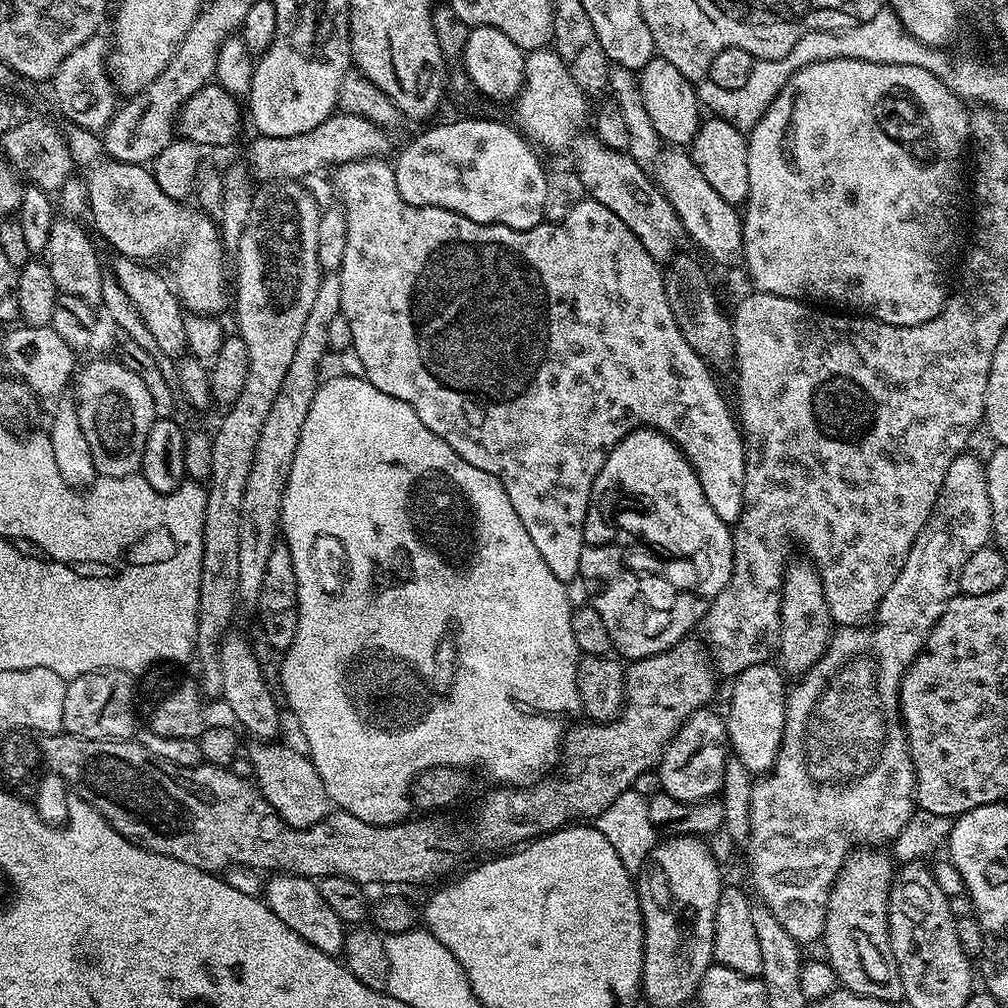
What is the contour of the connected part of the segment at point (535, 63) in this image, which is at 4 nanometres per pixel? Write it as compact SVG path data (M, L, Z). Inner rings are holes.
M541 46L536 49L535 52L527 53L525 62L524 62L524 85L520 88L520 93L516 96L516 99L514 101L514 107L516 107L516 120L515 123L519 125L519 127L523 130L523 133L529 137L529 139L533 142L539 145L541 149L549 148L552 152L560 152L563 150L571 149L572 145L576 142L576 137L581 135L582 129L580 128L583 126L584 123L589 123L590 120L590 108L588 112L588 103L590 103L589 97L585 94L582 89L578 86L578 82L574 82L574 78L570 78L570 70L566 70L566 66L562 62L562 58L558 58L558 54L555 50L553 50L551 47L548 46Z

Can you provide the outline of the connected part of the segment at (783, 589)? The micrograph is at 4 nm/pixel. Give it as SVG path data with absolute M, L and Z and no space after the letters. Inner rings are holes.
M807 558L793 559L785 567L784 583L780 585L780 642L778 664L785 673L803 674L822 658L834 635L832 612L822 590L822 578L816 565Z

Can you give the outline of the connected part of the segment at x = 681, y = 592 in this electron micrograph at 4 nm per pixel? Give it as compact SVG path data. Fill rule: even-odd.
M638 428L626 438L622 438L622 442L618 442L615 452L611 452L606 458L598 478L594 478L588 513L584 519L584 545L582 546L579 575L579 579L584 580L585 586L588 587L589 597L587 596L587 599L592 608L598 610L602 623L606 625L606 631L610 633L613 649L617 653L620 651L619 655L625 661L631 662L670 650L679 640L685 639L691 633L688 631L695 624L697 627L703 621L704 616L708 613L708 607L714 602L714 598L718 598L718 594L722 594L726 582L730 582L733 560L732 528L726 522L722 522L722 518L718 518L718 514L714 514L710 502L706 502L706 494L702 494L702 482L696 471L693 470L692 463L680 453L680 447L669 436L664 436L653 428Z

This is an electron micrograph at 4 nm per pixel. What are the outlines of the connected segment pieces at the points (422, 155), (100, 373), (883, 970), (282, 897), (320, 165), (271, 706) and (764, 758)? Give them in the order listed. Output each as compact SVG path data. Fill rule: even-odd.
M452 120L426 129L394 160L398 194L410 206L445 208L470 218L470 222L511 228L516 224L538 226L544 220L546 206L546 168L536 157L537 149L509 124Z
M119 359L96 360L83 368L84 365L74 380L74 399L78 422L82 422L82 434L86 434L86 442L90 442L97 473L114 478L137 475L146 450L146 438L157 420L150 393L142 378L138 378L134 370L126 370Z
M860 846L848 853L844 868L830 890L822 945L823 955L843 987L866 998L900 1002L904 1000L900 968L888 947L888 891L894 879L892 864L893 857L876 846Z
M288 872L269 875L262 899L271 912L278 914L278 918L282 918L282 922L286 922L286 926L290 926L294 934L310 942L310 946L322 950L322 954L327 956L339 957L343 953L346 926L322 898L319 883L315 879L292 876Z
M337 111L331 116L327 116L314 130L306 130L306 134L294 134L290 138L274 138L273 136L257 135L256 141L248 148L248 161L246 167L253 177L255 175L260 182L271 182L274 180L295 180L303 181L303 176L312 176L315 172L320 172L324 167L354 162L355 160L371 160L383 157L384 152L392 148L392 140L389 129L380 128L374 122L366 122L366 118L358 118L354 114L346 114Z
M236 630L229 631L220 641L220 669L222 670L222 700L228 703L235 723L245 728L256 742L272 742L280 732L282 708L275 704L267 683L259 669L249 637L239 636Z
M765 662L742 670L731 681L732 697L728 700L728 712L726 711L730 752L738 758L738 762L742 762L742 766L746 766L746 770L750 770L753 774L763 774L772 770L784 737L784 723L788 709L788 692L786 684L784 688L784 679L786 679L785 673L775 663Z

